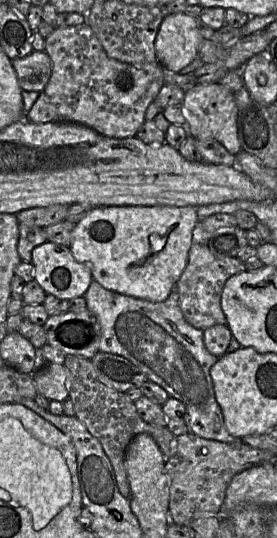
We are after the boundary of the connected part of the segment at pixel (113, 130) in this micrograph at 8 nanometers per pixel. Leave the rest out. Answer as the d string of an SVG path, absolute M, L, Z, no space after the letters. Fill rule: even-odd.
M84 23L57 27L45 38L45 50L52 63L50 79L24 120L33 123L70 122L89 127L99 134L112 138L135 137L145 122L145 113L165 85L164 68L157 61L140 66L110 58L92 28Z

